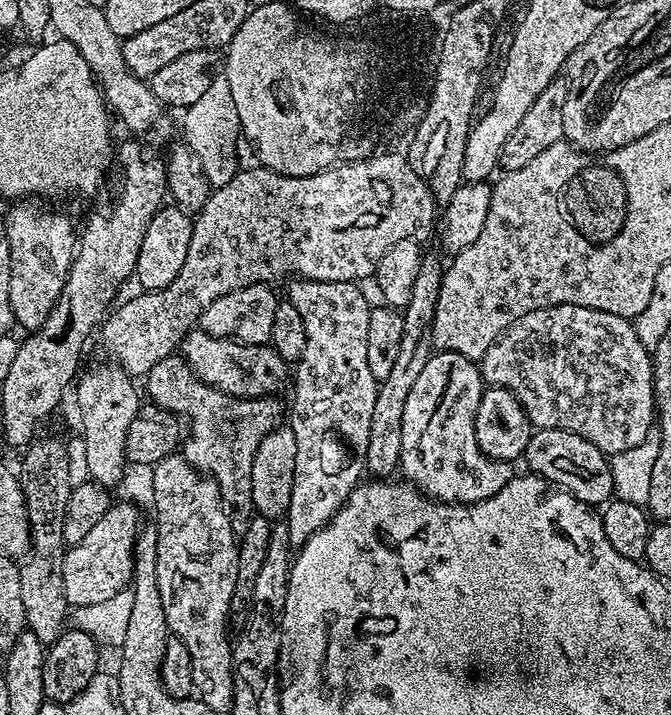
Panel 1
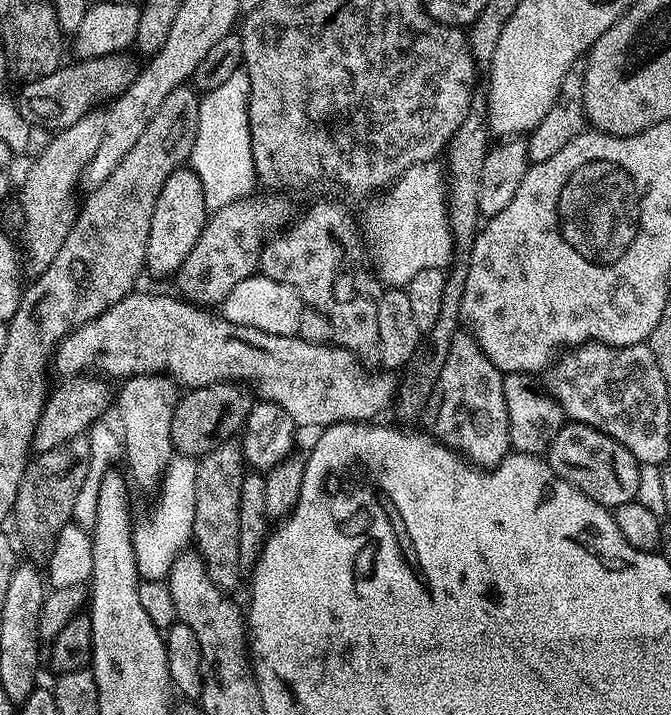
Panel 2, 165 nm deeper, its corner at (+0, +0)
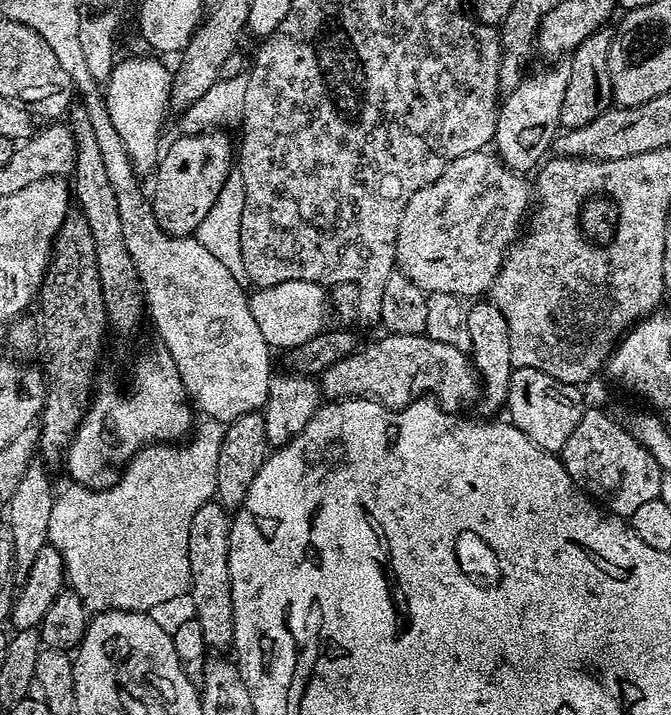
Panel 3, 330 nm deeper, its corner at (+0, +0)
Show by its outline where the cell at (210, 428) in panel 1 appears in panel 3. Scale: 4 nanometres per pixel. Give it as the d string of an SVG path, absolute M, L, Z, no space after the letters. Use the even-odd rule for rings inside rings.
M209 502L194 514L194 522L190 526L190 538L188 539L188 553L190 554L190 570L192 571L192 583L190 585L190 597L196 603L194 618L202 626L202 638L208 644L209 649L233 647L234 638L234 602L232 601L232 579L230 578L230 512L219 502Z

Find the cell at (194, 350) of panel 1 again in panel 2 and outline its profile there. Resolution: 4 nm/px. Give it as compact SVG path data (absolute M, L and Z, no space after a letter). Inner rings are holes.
M133 290L110 310L98 314L90 322L74 329L69 336L63 336L54 349L54 364L61 377L71 378L85 374L99 374L101 377L146 376L163 374L177 385L191 390L207 384L224 381L239 382L241 385L253 384L255 395L261 401L276 404L292 419L293 425L323 430L332 424L351 424L353 422L372 422L379 412L393 407L396 399L396 380L391 371L367 372L361 361L347 348L306 342L299 336L279 336L254 330L250 326L238 326L225 320L223 315L211 316L211 311L197 306L183 298L155 296L152 292Z

